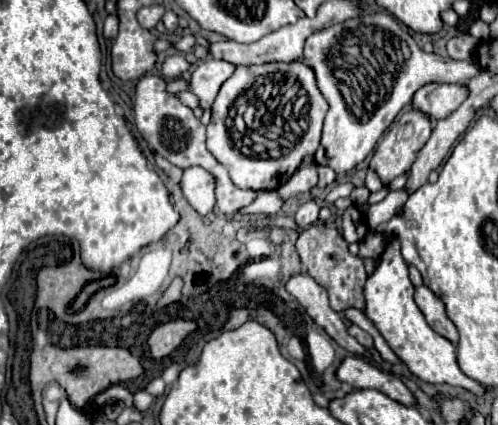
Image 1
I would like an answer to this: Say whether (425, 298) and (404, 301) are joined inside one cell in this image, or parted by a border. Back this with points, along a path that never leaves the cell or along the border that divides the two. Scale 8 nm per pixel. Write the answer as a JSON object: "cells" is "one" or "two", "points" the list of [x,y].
{"cells":"two","points":[[415,288],[416,304],[422,311],[422,314],[424,314],[428,326],[456,346]]}

